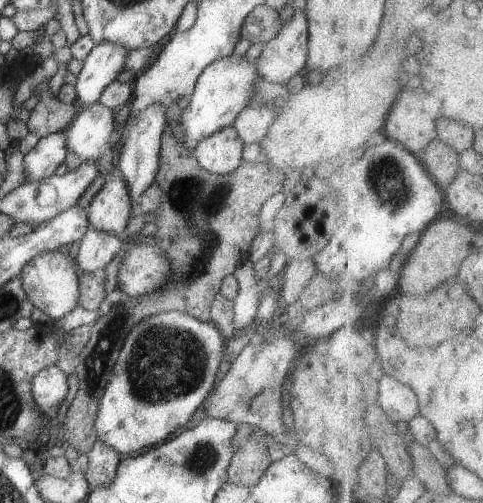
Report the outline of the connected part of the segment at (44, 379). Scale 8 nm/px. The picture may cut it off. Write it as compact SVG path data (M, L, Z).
M56 364L41 369L32 380L34 401L40 409L59 408L68 393L67 373Z

